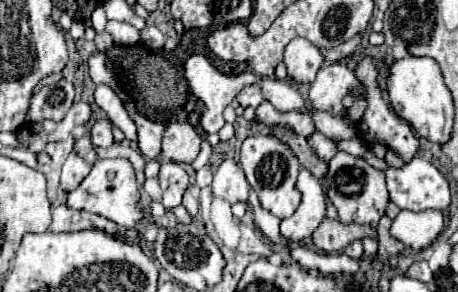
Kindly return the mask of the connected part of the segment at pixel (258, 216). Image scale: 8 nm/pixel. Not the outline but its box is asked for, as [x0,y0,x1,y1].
[248,190,280,242]

